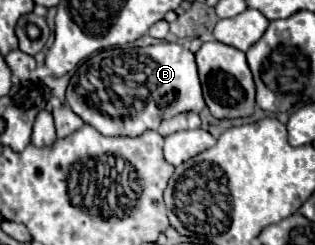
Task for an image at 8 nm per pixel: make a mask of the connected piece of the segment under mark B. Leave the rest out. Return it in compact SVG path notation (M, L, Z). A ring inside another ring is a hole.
M159 42L147 48L107 48L85 60L75 70L67 86L67 106L103 136L139 136L145 130L157 130L163 118L173 118L181 112L201 112L205 108L205 100L197 76L195 56L181 44Z

